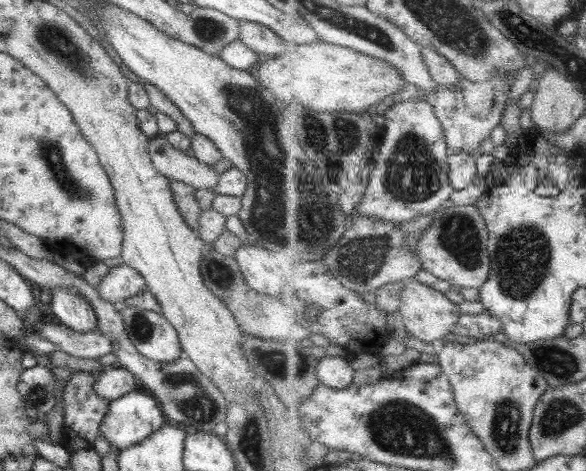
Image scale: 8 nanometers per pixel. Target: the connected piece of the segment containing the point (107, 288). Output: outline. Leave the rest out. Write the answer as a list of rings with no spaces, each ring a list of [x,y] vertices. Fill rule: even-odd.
[[[124,264],[111,268],[94,288],[101,301],[116,306],[121,306],[129,297],[147,291],[145,281],[139,273]]]

